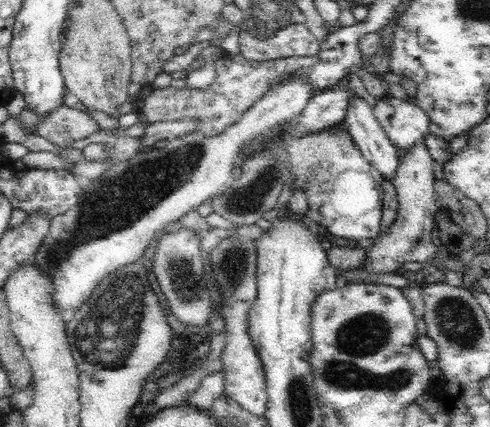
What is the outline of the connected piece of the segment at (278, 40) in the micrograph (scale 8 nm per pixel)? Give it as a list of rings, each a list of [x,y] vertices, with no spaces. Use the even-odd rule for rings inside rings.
[[[305,23],[290,24],[276,31],[269,39],[256,39],[250,33],[239,34],[240,54],[248,60],[273,61],[290,57],[309,57],[320,50],[320,41],[308,31]]]

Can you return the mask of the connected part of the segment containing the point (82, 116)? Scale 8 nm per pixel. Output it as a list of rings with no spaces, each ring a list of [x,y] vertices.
[[[68,106],[55,109],[36,126],[40,137],[58,146],[69,147],[72,142],[89,138],[100,130],[100,124],[92,116]]]

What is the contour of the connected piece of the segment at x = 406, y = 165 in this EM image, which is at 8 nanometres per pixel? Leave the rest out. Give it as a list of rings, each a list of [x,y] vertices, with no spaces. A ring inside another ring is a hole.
[[[424,143],[414,144],[400,159],[400,165],[393,179],[398,199],[396,220],[393,220],[394,224],[386,232],[380,232],[374,246],[368,249],[366,257],[362,258],[360,266],[354,269],[374,274],[389,272],[396,274],[402,272],[401,268],[406,262],[425,263],[437,256],[448,270],[463,273],[468,270],[468,263],[462,262],[458,257],[446,259],[444,254],[439,252],[440,248],[434,246],[432,242],[432,228],[435,226],[436,212],[439,210],[434,200],[437,182],[434,176],[434,160]]]

